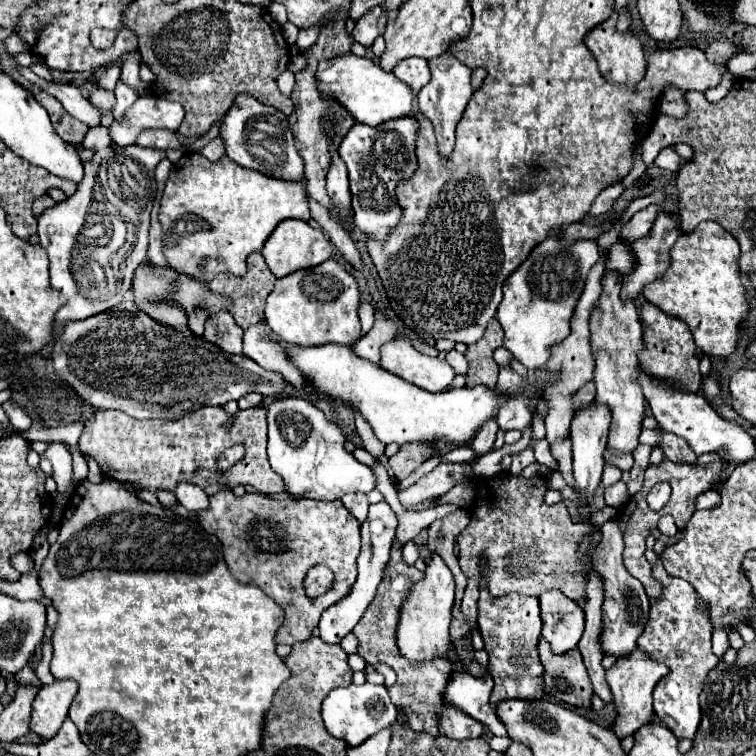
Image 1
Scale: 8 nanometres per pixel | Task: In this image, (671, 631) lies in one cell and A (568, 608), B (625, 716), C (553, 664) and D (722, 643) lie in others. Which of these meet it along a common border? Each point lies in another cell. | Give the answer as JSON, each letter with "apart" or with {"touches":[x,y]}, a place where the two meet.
{"A":"apart","B":{"touches":[658,680]},"C":"apart","D":{"touches":[711,646]}}

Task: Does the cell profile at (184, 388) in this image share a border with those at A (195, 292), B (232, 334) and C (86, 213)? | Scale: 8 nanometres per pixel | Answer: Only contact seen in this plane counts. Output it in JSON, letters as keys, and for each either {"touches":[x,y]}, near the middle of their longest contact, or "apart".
{"A":{"touches":[134,302]},"B":{"touches":[220,346]},"C":{"touches":[97,314]}}

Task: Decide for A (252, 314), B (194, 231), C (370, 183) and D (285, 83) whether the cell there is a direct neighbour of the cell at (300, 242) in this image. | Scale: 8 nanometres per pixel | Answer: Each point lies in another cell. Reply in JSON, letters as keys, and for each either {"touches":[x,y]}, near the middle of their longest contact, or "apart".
{"A":{"touches":[267,265]},"B":{"touches":[277,225]},"C":"apart","D":"apart"}

